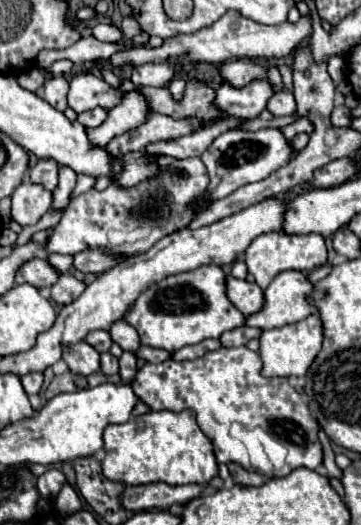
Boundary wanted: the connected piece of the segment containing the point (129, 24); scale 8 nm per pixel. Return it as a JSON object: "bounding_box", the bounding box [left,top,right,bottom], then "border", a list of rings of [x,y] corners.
{"bounding_box":[122,16,143,40],"border":[[[124,16],[124,18],[122,18],[122,34],[124,34],[128,40],[141,32],[143,32],[141,26],[138,26],[138,22],[136,22],[132,16]]]}

